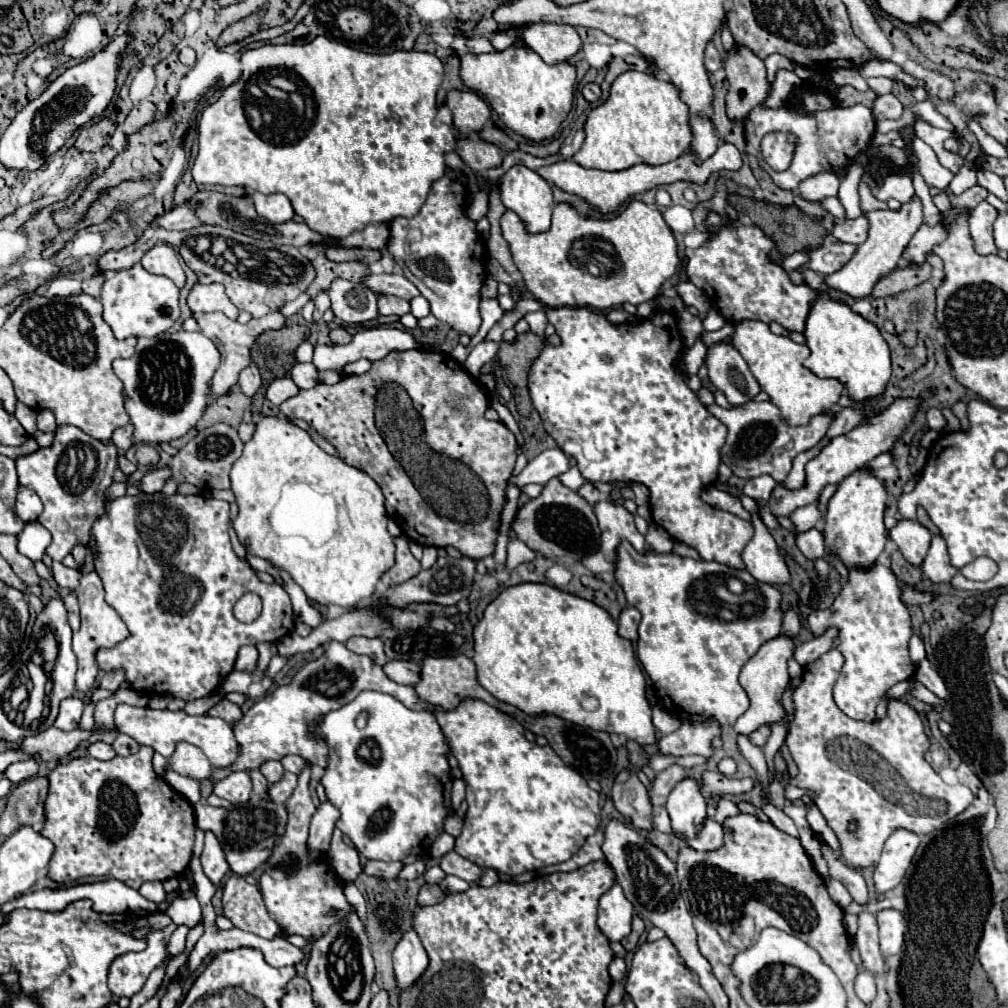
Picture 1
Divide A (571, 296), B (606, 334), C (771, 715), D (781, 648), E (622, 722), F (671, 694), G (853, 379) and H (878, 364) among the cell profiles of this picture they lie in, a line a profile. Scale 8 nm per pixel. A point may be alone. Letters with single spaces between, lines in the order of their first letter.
A
B
C D
E
F
G H

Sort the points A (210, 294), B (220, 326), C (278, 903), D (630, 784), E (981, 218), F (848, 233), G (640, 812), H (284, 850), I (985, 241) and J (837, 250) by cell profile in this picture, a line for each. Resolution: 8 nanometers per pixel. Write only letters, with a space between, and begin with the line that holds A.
A
B
C H
D G
E I
F
J

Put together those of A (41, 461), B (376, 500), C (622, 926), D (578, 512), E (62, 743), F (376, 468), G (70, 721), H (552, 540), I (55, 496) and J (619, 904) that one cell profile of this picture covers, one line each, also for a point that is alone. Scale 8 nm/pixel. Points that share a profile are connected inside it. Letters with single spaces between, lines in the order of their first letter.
A I
B
C J
D H
E
F
G

